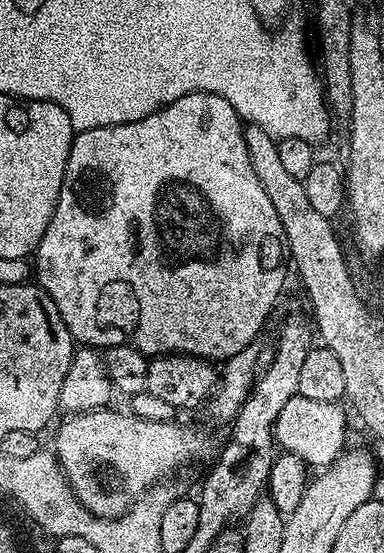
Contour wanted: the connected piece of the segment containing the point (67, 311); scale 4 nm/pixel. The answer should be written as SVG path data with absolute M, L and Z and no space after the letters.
M195 92L164 105L138 122L91 128L73 135L56 209L34 253L34 280L50 294L50 298L54 298L62 322L66 322L73 341L81 345L107 350L116 344L128 344L149 358L183 354L223 362L253 347L255 340L252 339L259 334L260 324L267 322L284 288L284 260L286 264L284 227L278 218L278 210L274 210L266 190L262 190L262 182L258 182L258 174L254 174L254 166L250 166L240 115L226 98L209 92Z

